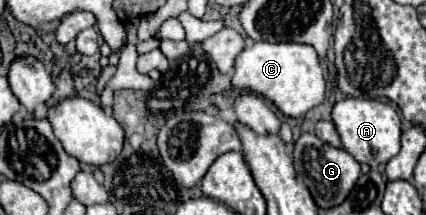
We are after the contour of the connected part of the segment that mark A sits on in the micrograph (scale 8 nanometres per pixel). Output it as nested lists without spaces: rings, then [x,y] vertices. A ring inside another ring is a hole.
[[[347,97],[335,103],[333,107],[333,123],[341,137],[343,147],[359,161],[377,169],[381,163],[387,163],[399,153],[401,147],[401,119],[397,111],[375,99],[355,99]]]

